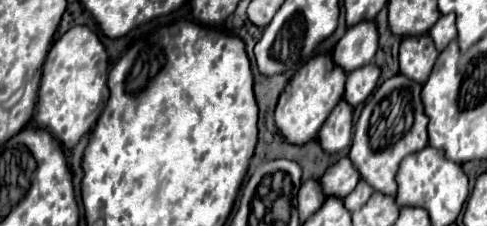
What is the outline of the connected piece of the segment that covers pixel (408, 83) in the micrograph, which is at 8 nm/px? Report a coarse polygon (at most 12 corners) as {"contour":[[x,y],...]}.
{"contour":[[396,75],[366,101],[350,161],[396,195],[400,161],[428,145],[422,85]]}

